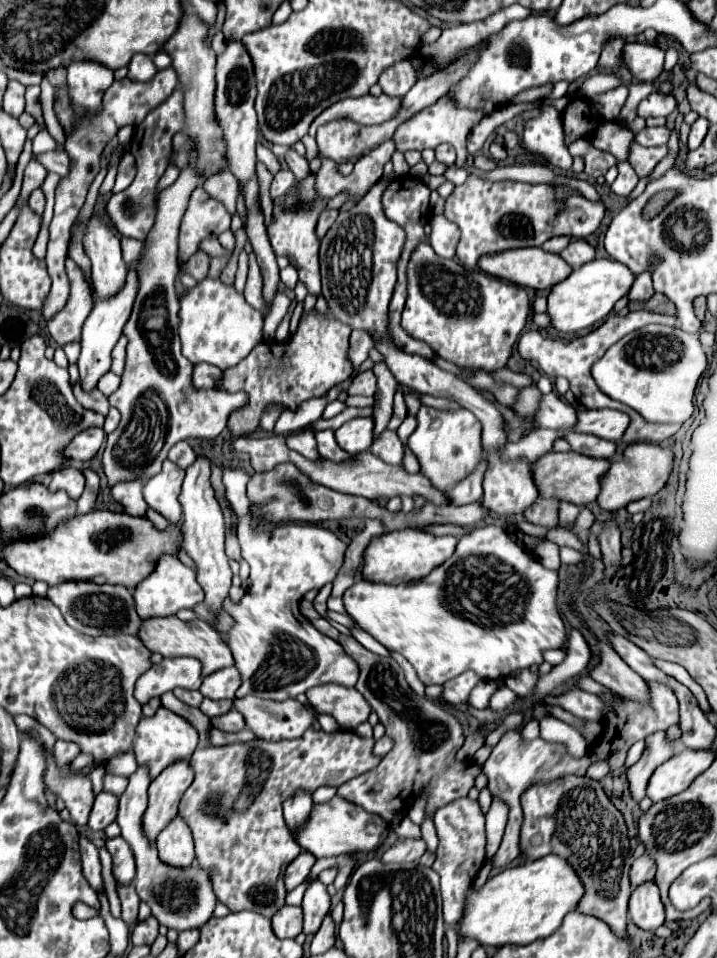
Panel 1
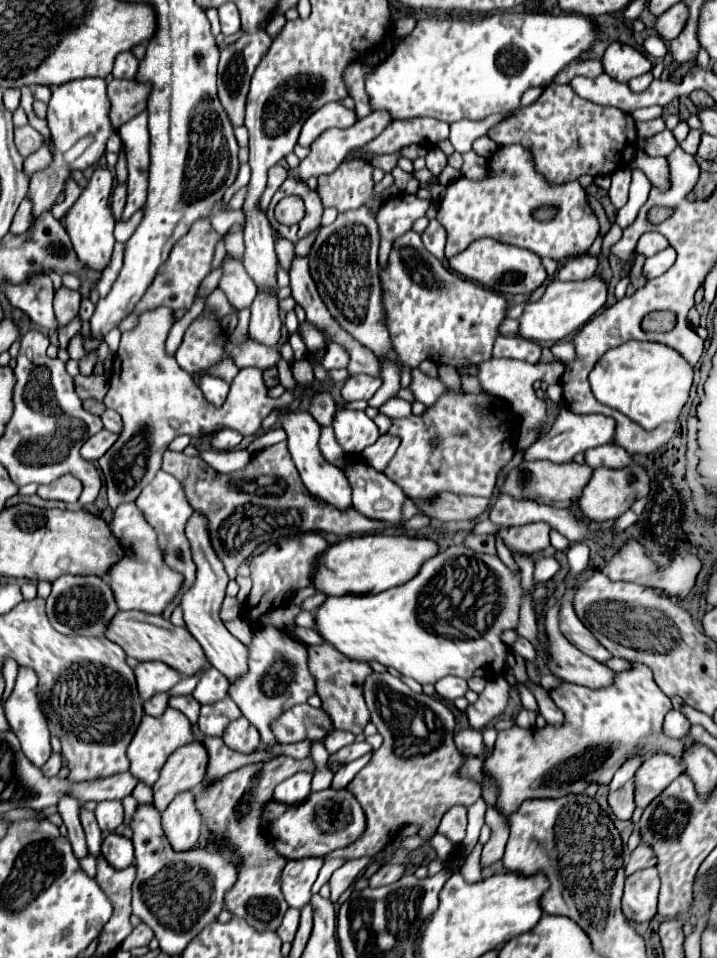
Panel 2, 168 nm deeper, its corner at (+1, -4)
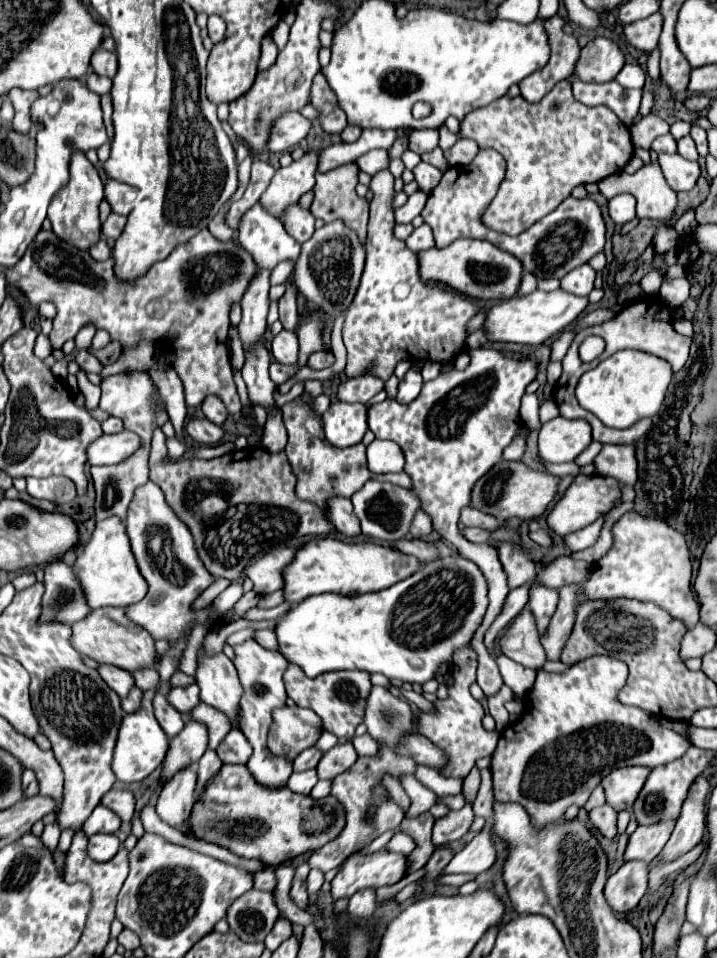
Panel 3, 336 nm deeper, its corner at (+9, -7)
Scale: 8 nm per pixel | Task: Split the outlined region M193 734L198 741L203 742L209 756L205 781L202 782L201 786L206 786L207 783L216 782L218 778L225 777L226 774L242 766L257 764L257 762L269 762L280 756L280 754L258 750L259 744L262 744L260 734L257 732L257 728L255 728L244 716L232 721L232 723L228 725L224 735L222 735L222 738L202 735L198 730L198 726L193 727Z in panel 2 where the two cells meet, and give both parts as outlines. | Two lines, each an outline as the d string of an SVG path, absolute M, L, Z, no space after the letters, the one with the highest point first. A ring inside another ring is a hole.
M244 716L228 725L222 739L228 749L242 754L255 752L262 744L257 728Z
M198 726L193 727L193 734L198 741L203 742L209 756L205 781L202 782L201 786L216 782L218 778L225 777L226 774L242 766L257 764L257 762L269 762L280 756L280 754L263 750L255 750L255 752L250 754L236 753L236 751L228 749L222 738L202 735L198 730Z

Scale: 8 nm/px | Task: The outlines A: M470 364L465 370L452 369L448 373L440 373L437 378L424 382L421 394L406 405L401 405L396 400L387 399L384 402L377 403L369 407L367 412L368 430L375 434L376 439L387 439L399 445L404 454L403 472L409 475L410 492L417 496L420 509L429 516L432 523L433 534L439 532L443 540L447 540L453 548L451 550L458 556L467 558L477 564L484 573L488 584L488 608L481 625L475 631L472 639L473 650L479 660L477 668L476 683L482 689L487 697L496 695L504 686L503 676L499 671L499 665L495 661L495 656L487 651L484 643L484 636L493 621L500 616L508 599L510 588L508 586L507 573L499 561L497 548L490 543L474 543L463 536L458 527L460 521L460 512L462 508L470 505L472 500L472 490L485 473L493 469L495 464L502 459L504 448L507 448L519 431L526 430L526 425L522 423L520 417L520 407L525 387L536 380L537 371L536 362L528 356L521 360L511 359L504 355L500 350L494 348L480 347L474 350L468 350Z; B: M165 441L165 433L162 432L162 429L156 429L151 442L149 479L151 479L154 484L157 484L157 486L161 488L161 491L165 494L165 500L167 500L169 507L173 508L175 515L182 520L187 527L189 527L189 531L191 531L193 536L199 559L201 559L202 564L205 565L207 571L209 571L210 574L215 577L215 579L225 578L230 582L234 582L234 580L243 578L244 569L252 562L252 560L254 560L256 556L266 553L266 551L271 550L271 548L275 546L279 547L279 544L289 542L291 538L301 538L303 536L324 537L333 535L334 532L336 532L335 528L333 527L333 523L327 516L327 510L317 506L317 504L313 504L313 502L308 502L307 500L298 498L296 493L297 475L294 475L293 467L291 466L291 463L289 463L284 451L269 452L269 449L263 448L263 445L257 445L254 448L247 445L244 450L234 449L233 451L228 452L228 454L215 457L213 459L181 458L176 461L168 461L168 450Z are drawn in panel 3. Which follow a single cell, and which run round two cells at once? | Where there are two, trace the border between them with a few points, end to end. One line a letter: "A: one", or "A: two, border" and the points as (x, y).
A: one
B: one

